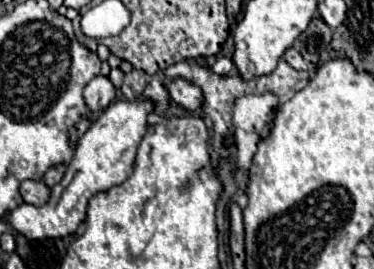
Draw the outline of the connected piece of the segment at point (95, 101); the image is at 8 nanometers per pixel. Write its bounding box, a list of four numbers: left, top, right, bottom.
[83,74,117,112]

